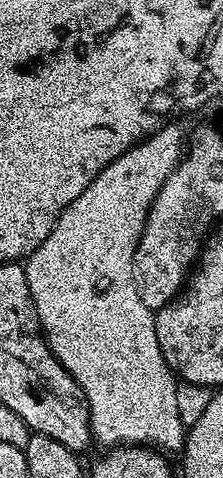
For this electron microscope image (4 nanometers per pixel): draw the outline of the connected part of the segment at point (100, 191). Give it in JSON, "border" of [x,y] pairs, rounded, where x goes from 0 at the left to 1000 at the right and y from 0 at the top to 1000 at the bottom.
{"border":[[[785,253],[753,257],[704,278],[659,285],[637,299],[610,299],[574,316],[543,320],[543,328],[525,328],[471,354],[453,354],[453,362],[435,362],[435,370],[390,389],[381,404],[363,404],[363,412],[323,421],[274,446],[274,454],[256,454],[220,496],[202,496],[202,504],[184,504],[170,521],[126,533],[112,544],[130,613],[148,621],[157,661],[175,665],[184,697],[206,707],[220,730],[247,738],[256,755],[274,755],[274,764],[318,782],[327,797],[345,797],[345,805],[363,805],[363,814],[390,833],[390,847],[408,856],[408,897],[422,925],[430,929],[466,927],[466,937],[480,939],[556,931],[691,931],[717,946],[771,948],[767,944],[803,944],[821,935],[830,895],[812,872],[794,872],[794,814],[803,812],[794,787],[740,755],[740,747],[722,738],[722,722],[704,722],[691,657],[632,630],[605,594],[605,523],[623,510],[623,498],[641,485],[677,425],[704,412],[722,387],[740,387],[758,362],[798,345],[803,335],[830,322],[830,274],[821,282],[816,270],[798,266],[803,262]]]}

